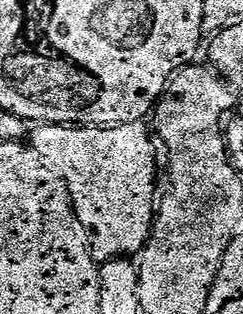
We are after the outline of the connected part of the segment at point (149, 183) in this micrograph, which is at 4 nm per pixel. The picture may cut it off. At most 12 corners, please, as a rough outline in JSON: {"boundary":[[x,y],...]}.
{"boundary":[[143,122],[39,124],[29,145],[67,183],[96,264],[151,235]]}

